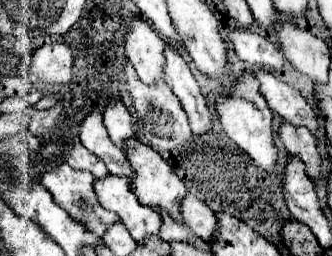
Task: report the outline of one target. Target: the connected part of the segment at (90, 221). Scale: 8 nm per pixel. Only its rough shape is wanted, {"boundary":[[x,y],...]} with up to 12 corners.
{"boundary":[[66,161],[42,173],[42,185],[98,237],[118,215],[98,203],[90,171]]}

